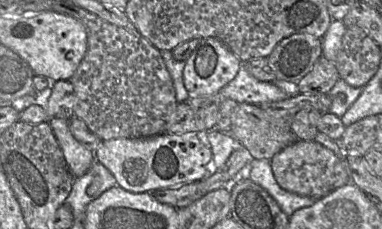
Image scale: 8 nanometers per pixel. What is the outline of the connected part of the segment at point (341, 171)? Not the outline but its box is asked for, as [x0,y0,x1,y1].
[270,140,351,199]

